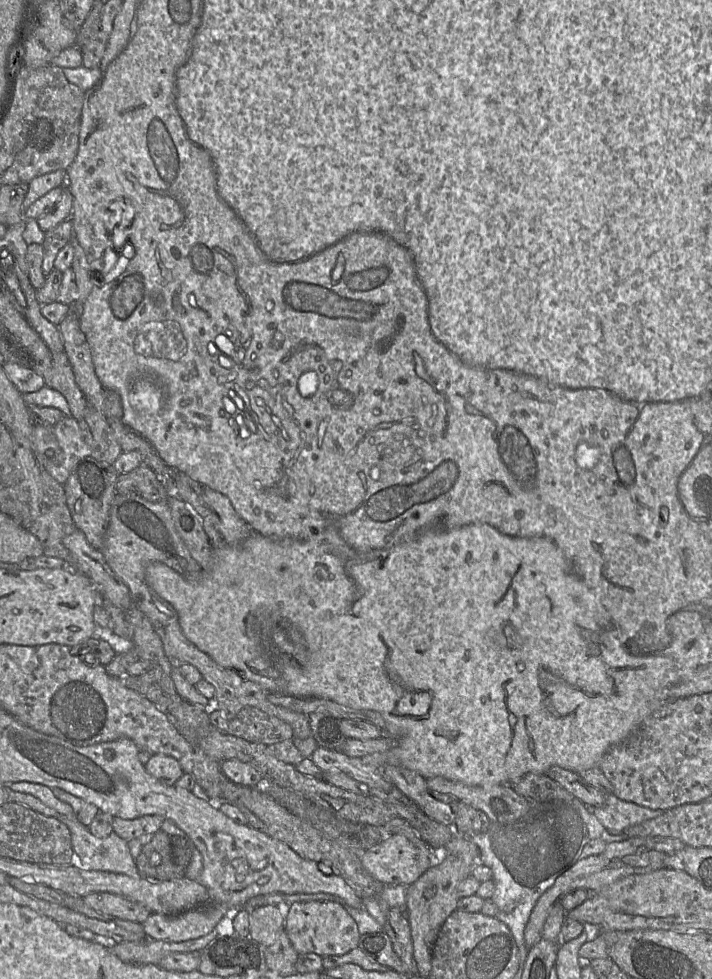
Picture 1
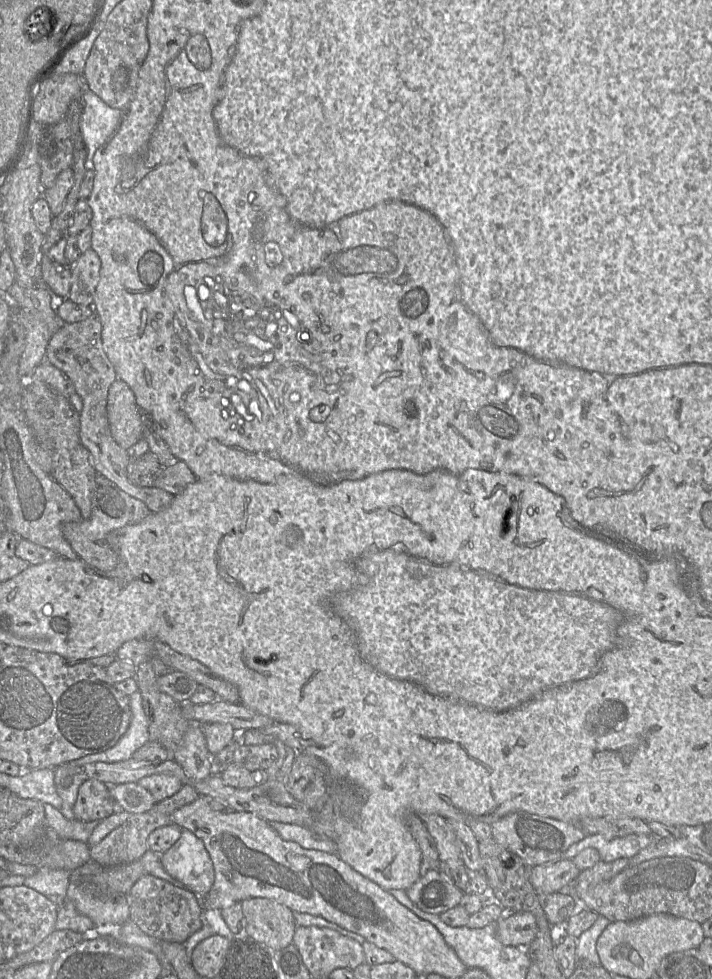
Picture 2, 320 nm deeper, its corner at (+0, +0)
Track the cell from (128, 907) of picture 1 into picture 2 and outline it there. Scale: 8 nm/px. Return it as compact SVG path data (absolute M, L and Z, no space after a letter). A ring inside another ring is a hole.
M152 875L139 878L126 894L129 920L144 933L158 940L184 943L204 924L201 899L186 888L178 887Z

